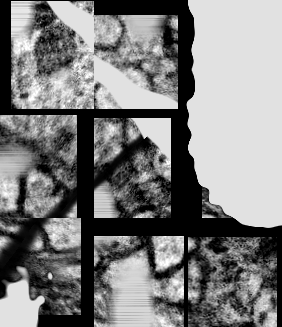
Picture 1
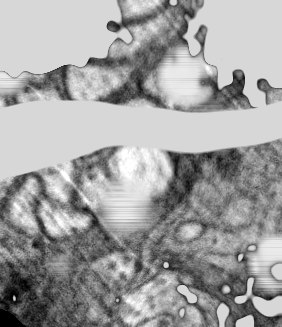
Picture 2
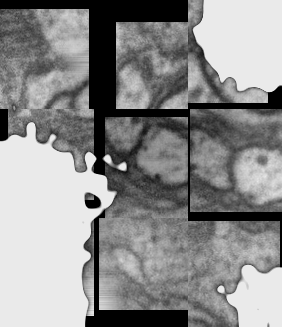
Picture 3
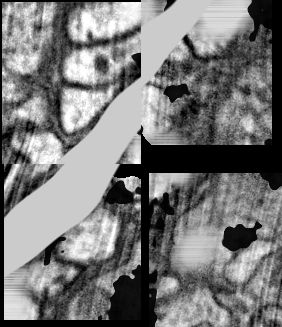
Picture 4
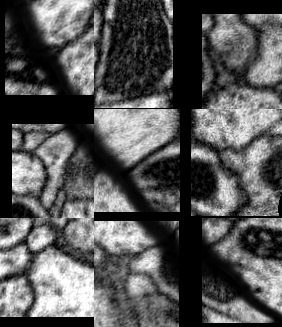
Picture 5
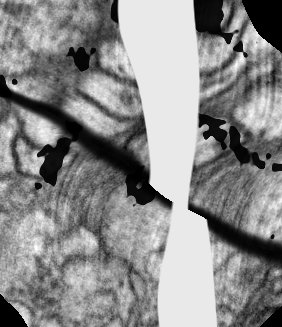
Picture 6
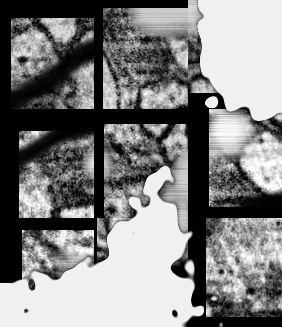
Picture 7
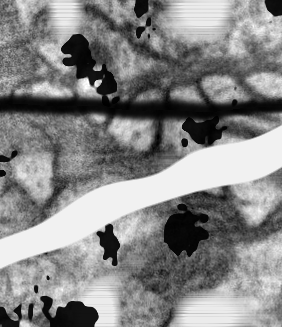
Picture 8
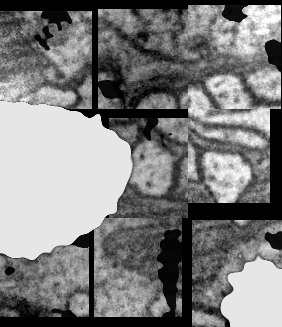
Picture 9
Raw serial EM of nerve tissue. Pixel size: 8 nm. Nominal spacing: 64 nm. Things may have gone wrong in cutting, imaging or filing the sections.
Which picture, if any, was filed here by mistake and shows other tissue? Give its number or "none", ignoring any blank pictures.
5

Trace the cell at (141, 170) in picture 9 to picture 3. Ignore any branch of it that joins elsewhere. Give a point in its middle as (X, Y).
(165, 156)

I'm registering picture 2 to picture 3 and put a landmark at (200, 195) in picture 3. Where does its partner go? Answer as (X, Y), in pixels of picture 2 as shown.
(208, 159)

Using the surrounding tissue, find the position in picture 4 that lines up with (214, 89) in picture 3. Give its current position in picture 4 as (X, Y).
(102, 41)

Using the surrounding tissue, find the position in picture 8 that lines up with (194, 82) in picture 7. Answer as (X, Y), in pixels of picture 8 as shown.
(175, 84)

